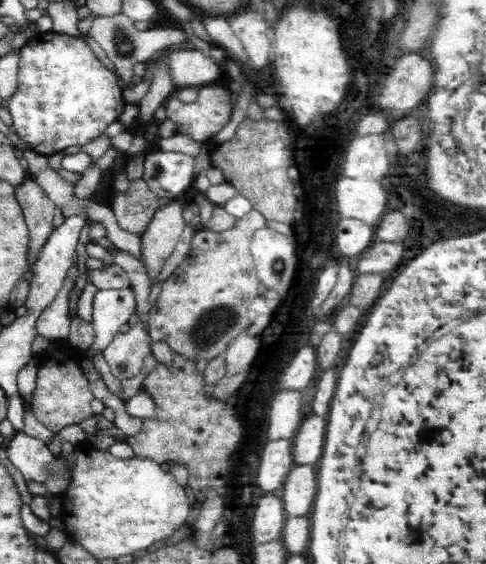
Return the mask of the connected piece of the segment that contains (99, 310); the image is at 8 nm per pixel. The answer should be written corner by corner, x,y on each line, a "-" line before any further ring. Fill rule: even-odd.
131,287
99,290
94,294
92,324
96,332
93,348
99,353
108,345
136,310
136,296

